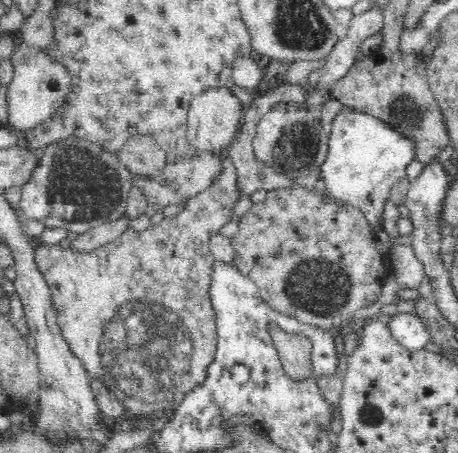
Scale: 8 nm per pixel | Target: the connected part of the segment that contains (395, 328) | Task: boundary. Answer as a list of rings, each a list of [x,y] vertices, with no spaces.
[[[395,314],[384,319],[393,339],[409,351],[424,349],[431,342],[429,331],[415,314]]]

